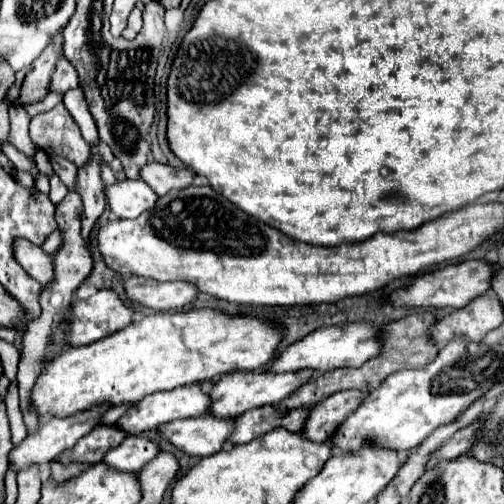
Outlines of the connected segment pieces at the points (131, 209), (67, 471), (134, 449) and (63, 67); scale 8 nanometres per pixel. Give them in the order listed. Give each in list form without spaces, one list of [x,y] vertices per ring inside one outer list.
[[[141,179],[113,183],[107,189],[107,205],[119,219],[137,219],[145,209],[153,209],[155,203],[157,193]]]
[[[53,459],[49,463],[49,469],[51,469],[51,477],[53,481],[69,481],[73,477],[77,477],[77,473],[83,473],[85,469],[89,469],[91,465],[61,465],[61,461]]]
[[[129,435],[119,447],[111,449],[103,461],[119,471],[137,473],[137,471],[141,471],[141,467],[145,467],[157,455],[159,455],[157,443],[153,443],[151,439],[145,439],[145,437]]]
[[[67,59],[59,61],[59,65],[57,65],[55,73],[53,73],[53,79],[55,79],[53,91],[61,91],[61,93],[77,87],[77,83],[79,83],[77,81],[77,71],[75,71],[75,67]]]

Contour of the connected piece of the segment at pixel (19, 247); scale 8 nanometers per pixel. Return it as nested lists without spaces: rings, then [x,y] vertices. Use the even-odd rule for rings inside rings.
[[[17,239],[15,259],[27,271],[27,275],[39,281],[43,287],[53,279],[53,255],[47,255],[41,247],[25,239]]]

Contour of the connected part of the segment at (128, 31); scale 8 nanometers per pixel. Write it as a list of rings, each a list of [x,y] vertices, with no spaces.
[[[133,9],[131,15],[129,15],[129,23],[127,23],[125,31],[123,31],[123,39],[135,39],[139,29],[141,29],[141,11]]]

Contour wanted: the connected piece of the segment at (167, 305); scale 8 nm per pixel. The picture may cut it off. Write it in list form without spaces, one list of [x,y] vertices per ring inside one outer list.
[[[133,275],[125,279],[125,289],[127,289],[129,299],[143,303],[155,311],[181,309],[199,297],[197,287],[189,285],[187,281],[161,283],[161,281],[133,277]]]

